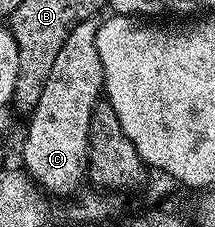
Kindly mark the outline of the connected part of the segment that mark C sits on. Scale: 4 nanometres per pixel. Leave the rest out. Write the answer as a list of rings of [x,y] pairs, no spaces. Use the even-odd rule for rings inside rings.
[[[97,18],[85,19],[68,33],[64,45],[60,45],[60,53],[56,53],[52,73],[44,81],[44,93],[40,93],[40,101],[36,101],[28,115],[30,124],[22,143],[21,166],[46,193],[70,195],[88,175],[88,121],[92,121],[92,109],[104,91],[100,53],[96,49],[98,24]]]

